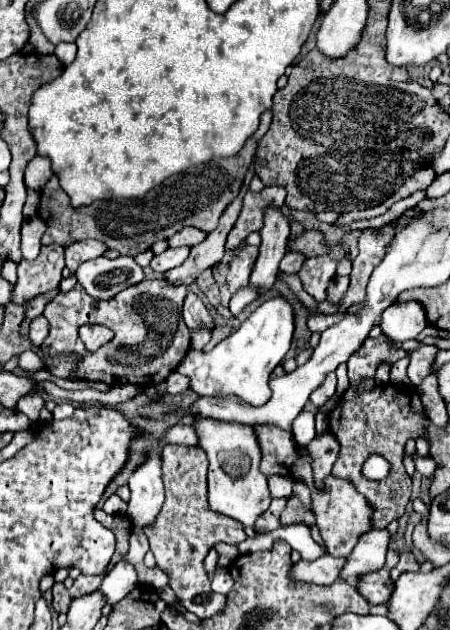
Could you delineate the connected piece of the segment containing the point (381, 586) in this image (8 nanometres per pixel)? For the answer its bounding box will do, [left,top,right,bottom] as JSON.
[357,551,399,603]

